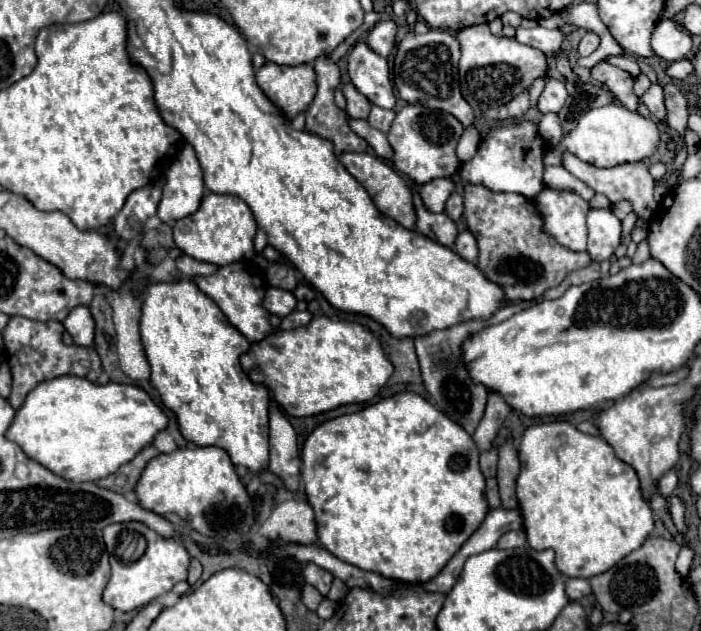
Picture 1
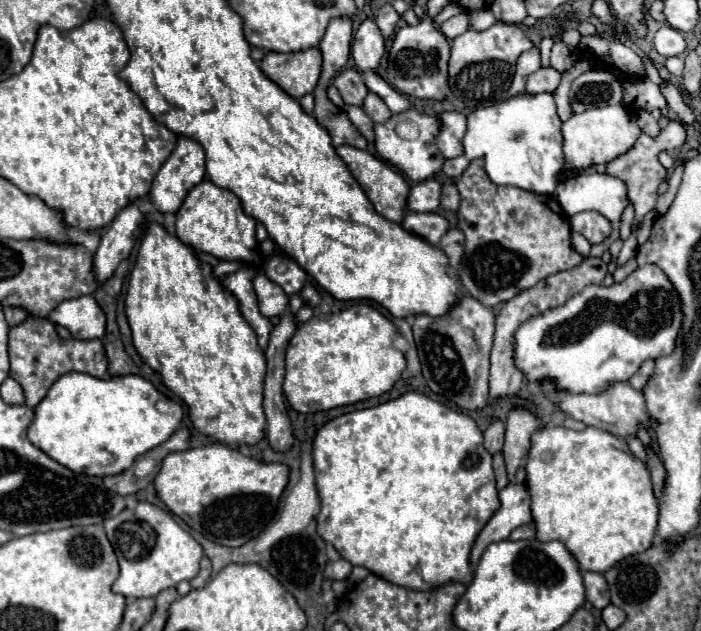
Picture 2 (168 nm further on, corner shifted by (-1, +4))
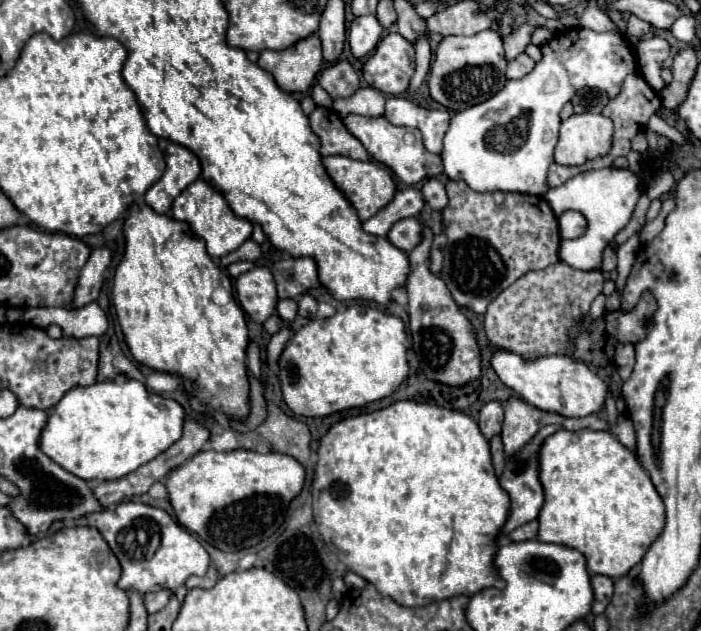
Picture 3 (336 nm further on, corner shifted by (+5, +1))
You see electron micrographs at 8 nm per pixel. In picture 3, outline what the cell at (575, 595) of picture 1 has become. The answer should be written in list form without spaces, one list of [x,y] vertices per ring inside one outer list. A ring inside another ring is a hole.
[[[592,576],[592,586],[594,586],[594,606],[592,614],[602,614],[610,602],[610,594],[614,592],[614,584],[608,576]]]

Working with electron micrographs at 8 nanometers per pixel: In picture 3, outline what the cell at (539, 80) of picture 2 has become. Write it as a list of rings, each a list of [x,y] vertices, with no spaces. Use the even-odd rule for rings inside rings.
[[[522,52],[522,54],[518,54],[516,58],[512,58],[512,60],[508,62],[506,78],[522,78],[524,74],[528,74],[528,72],[534,68],[534,64],[536,64],[536,62]]]

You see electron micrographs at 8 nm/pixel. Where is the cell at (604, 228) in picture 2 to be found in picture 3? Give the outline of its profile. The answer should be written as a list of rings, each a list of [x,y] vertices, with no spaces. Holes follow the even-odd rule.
[[[568,210],[558,216],[558,230],[560,238],[578,238],[586,232],[586,218],[574,210]]]

